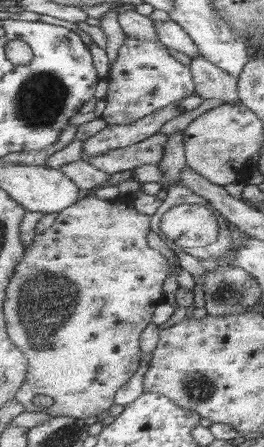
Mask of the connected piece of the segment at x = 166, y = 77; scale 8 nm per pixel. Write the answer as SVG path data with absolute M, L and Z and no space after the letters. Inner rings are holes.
M128 37L119 54L110 65L107 106L102 120L110 124L133 124L160 109L179 103L187 96L196 94L196 84L190 65L181 64L169 54L169 48L161 42Z

